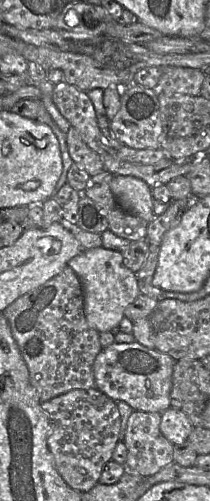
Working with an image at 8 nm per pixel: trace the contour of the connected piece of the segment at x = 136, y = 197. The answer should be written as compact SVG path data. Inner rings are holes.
M115 175L110 184L118 204L127 212L147 221L155 217L151 187L133 176Z

